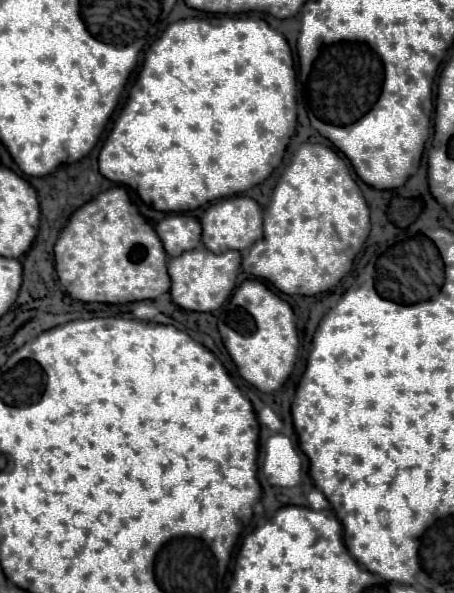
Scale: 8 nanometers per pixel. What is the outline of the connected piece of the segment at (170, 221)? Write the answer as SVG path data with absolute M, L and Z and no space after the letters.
M166 216L156 224L156 234L168 256L180 256L200 246L200 222L192 216Z

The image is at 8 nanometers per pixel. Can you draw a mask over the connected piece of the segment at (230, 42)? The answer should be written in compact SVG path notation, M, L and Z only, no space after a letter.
M253 12L238 17L208 16L208 18L190 18L190 20L180 20L180 22L170 24L162 32L162 36L148 48L138 80L132 84L128 92L128 100L100 150L100 156L98 156L100 174L108 178L110 182L116 182L134 190L146 206L160 210L160 212L192 212L216 198L234 196L264 182L280 164L284 150L296 128L296 100L294 98L296 98L297 66L292 50L286 44L285 36L264 22L264 14L266 12Z

